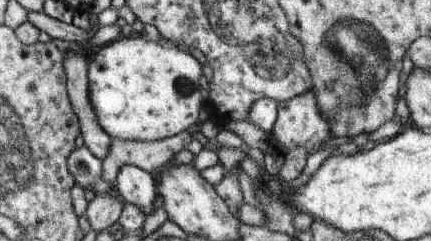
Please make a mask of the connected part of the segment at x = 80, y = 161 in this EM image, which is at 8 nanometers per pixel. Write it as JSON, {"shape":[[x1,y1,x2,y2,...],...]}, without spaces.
{"shape":[[84,146,75,147,68,154,66,168,68,168,68,174,72,176,74,184,78,184,84,190,92,190,94,196,117,194,113,182,104,182,100,178,100,174,102,174,101,160,94,158]]}

